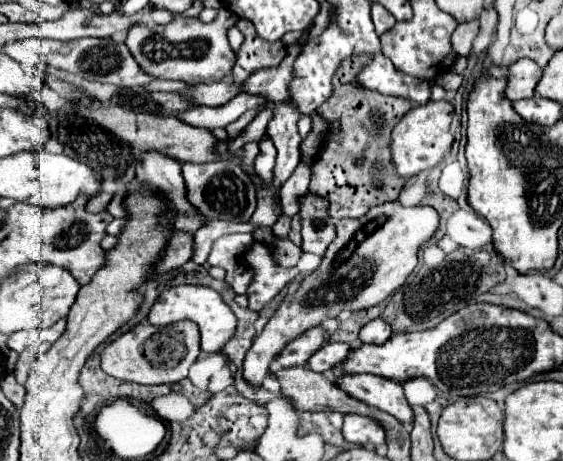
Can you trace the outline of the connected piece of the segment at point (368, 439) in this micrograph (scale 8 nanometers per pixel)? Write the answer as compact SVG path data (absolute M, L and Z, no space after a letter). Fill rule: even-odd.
M345 415L345 423L343 423L343 437L349 443L355 445L383 445L385 443L385 431L383 427L369 419L369 417L361 417L361 415Z

